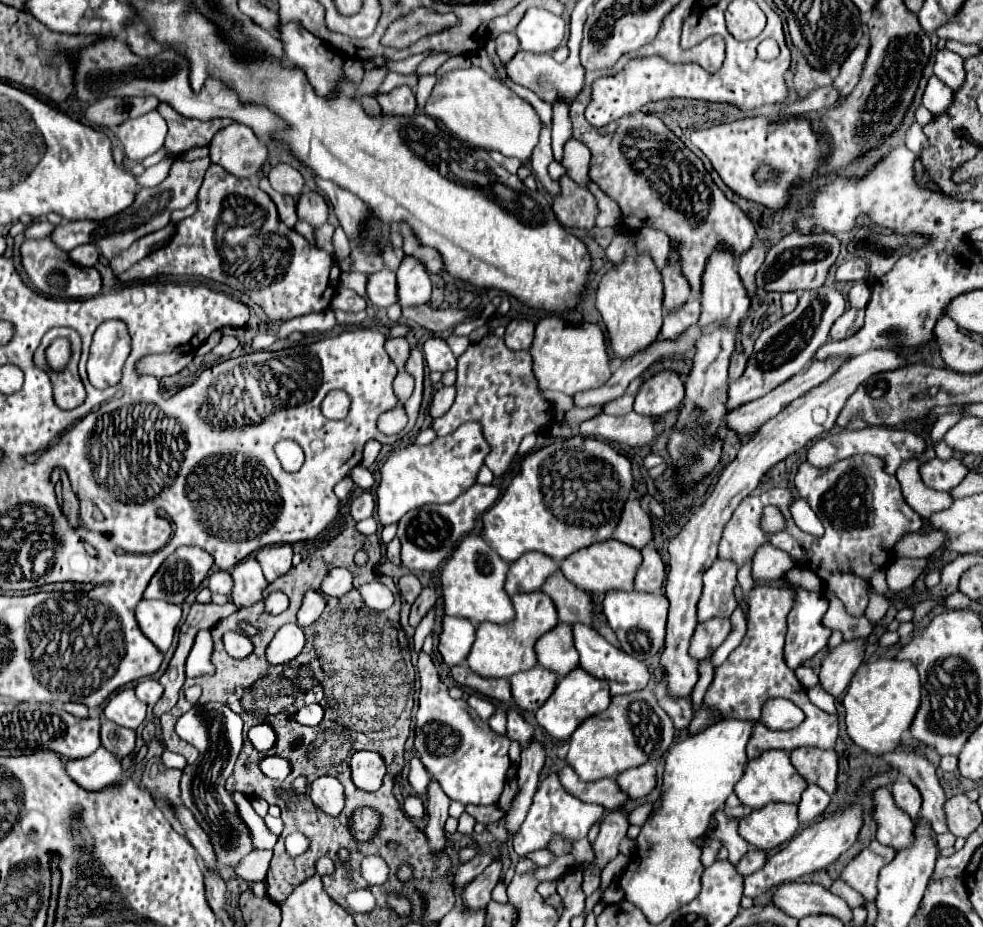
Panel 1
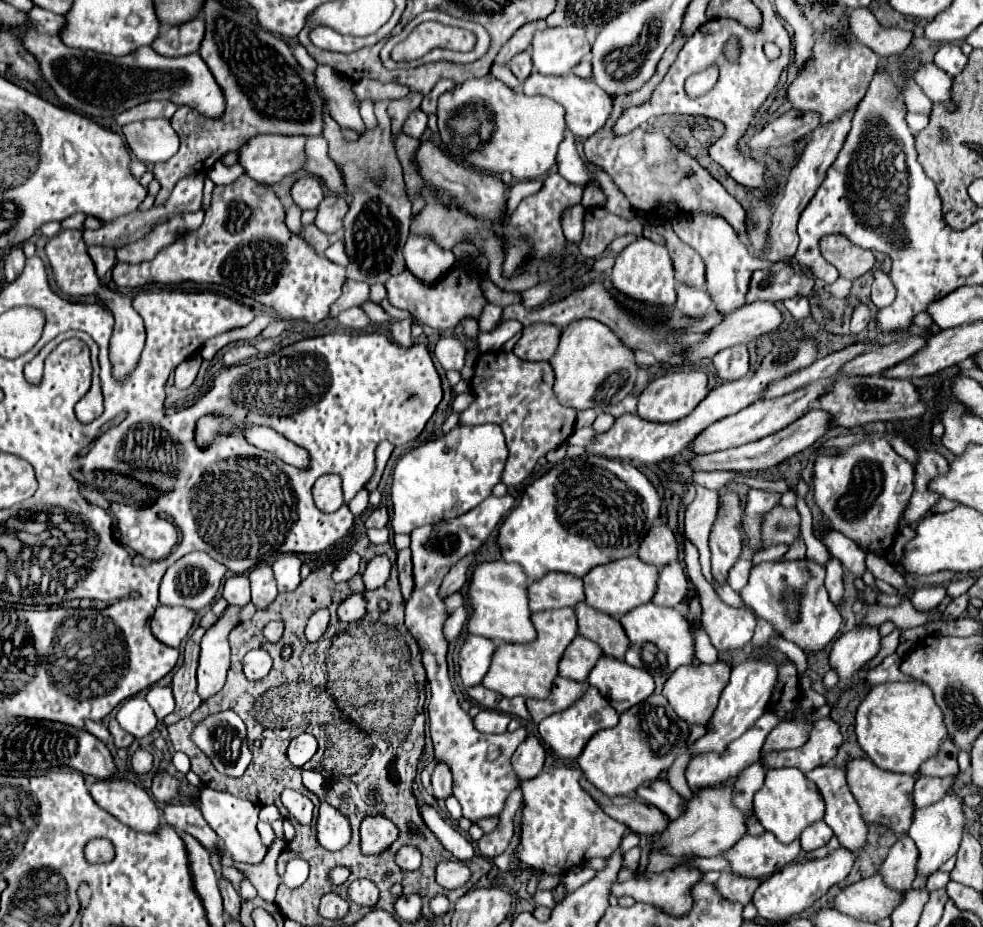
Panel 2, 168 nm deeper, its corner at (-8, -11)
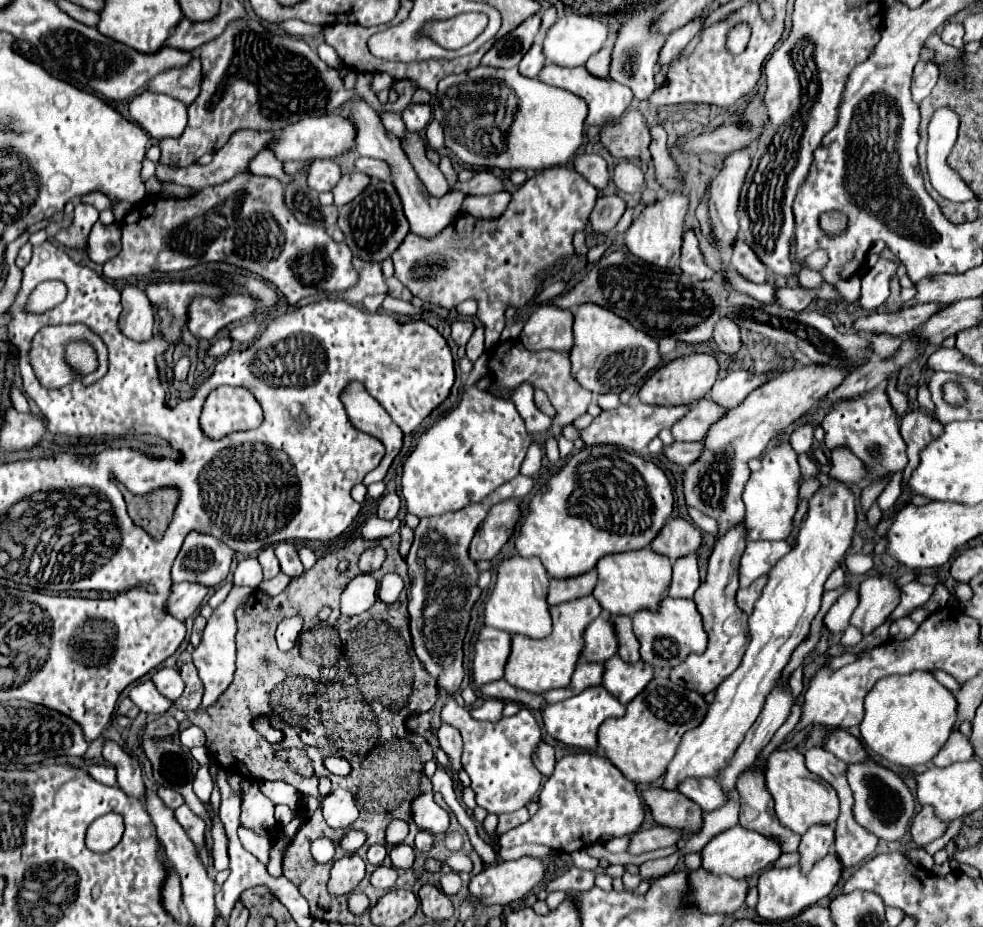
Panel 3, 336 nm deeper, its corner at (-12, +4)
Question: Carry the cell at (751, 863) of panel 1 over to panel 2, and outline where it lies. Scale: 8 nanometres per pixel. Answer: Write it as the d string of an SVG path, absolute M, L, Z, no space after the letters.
M724 870L724 872L720 874L720 878L714 882L716 890L718 890L722 896L726 896L728 900L738 902L738 904L742 904L742 906L746 906L746 904L752 900L754 890L758 888L758 884L760 884L758 880L736 878L736 876L732 876L728 870Z

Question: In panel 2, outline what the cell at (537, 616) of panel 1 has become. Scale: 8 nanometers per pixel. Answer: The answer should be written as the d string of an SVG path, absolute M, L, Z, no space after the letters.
M560 608L560 610L548 610L548 612L536 612L532 616L532 622L538 630L538 638L532 644L502 644L498 646L492 668L488 670L484 678L484 686L506 696L522 696L522 698L536 698L544 700L550 696L554 678L558 676L558 662L566 650L566 646L576 638L578 634L578 620L574 608Z

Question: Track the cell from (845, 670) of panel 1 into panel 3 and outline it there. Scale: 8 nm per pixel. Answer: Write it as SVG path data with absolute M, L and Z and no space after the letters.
M868 577L858 587L860 605L850 617L850 625L860 629L862 635L870 635L880 627L900 601L900 591L886 577Z

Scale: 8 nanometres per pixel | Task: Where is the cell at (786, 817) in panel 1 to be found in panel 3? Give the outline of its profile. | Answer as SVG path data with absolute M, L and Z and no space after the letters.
M734 825L720 835L716 835L702 851L702 867L716 873L716 875L730 875L730 877L750 877L766 867L770 867L782 855L782 845L776 837L762 835L758 831L746 829L742 825Z

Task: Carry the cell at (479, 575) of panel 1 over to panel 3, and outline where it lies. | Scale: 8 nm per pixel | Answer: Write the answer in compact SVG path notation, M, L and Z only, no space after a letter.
M514 555L508 559L502 559L498 563L496 581L492 587L492 593L486 601L484 609L484 623L494 629L502 629L508 633L522 633L534 639L542 639L550 635L552 631L552 619L548 613L546 593L548 593L548 573L540 565L540 559L536 557L522 557Z

